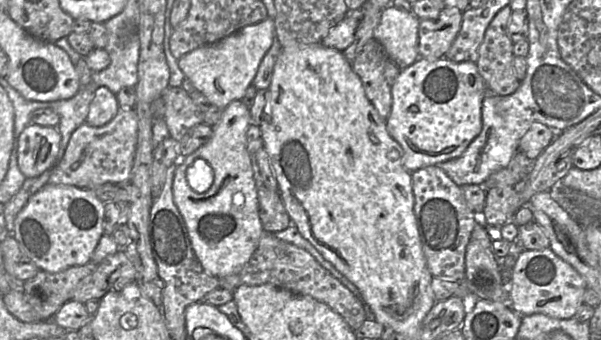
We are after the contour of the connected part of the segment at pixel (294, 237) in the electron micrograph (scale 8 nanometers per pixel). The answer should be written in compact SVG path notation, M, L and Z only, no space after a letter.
M291 224L285 230L274 233L274 235L276 238L282 241L291 243L309 252L322 267L328 270L336 279L338 279L346 288L348 288L361 301L365 309L366 317L368 318L368 320L375 320L375 315L373 311L362 297L359 289L352 282L350 282L340 271L338 271L330 262L328 262L321 255L321 253L307 239L305 239L300 234L298 228L294 224Z

